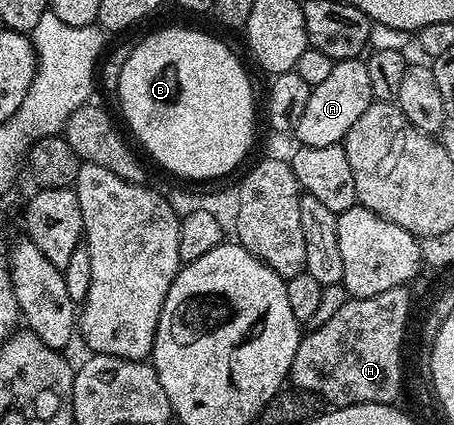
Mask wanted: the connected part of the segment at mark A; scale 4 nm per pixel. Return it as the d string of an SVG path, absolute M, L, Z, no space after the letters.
M362 58L340 59L335 62L326 81L311 88L305 114L297 121L293 135L305 147L342 144L343 138L353 125L369 109L374 100L373 88L369 81L369 69Z

